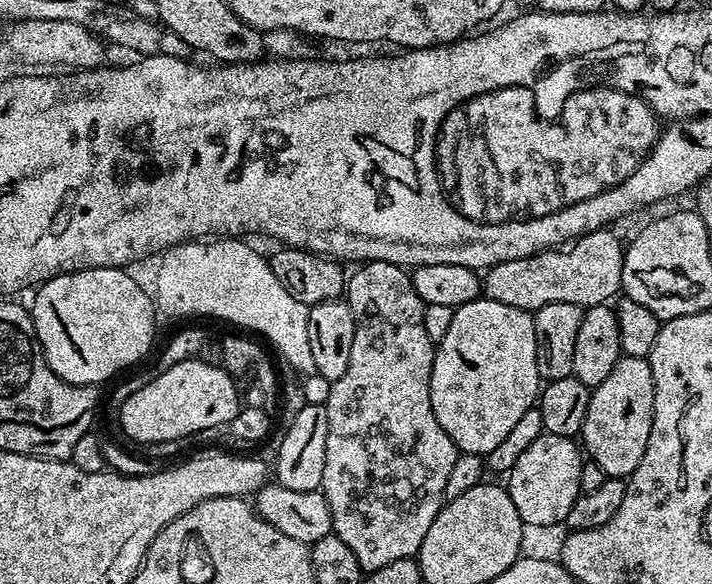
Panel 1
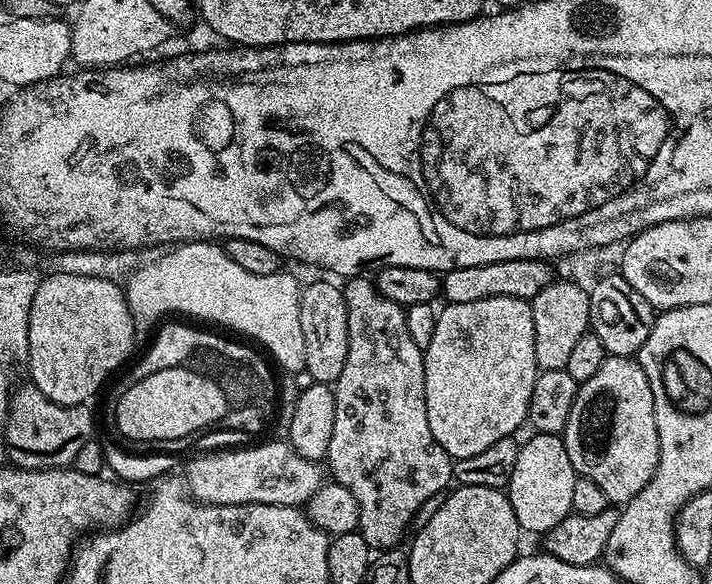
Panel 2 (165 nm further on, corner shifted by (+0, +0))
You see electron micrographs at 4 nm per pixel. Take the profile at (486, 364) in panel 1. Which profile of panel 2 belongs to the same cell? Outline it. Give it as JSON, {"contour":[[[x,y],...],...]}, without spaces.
{"contour":[[[482,298],[482,302],[445,303],[439,309],[434,326],[434,338],[430,338],[430,346],[424,349],[424,393],[426,394],[426,422],[430,422],[430,434],[442,450],[452,457],[453,461],[470,458],[494,446],[494,442],[502,442],[502,438],[516,434],[520,427],[525,427],[530,406],[530,394],[534,394],[534,382],[538,375],[534,358],[534,314],[532,305],[527,300],[518,298]]]}

